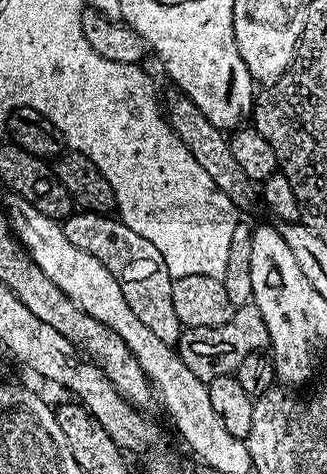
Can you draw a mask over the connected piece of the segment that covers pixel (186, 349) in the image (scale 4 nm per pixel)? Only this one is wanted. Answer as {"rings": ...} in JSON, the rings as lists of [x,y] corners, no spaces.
{"rings":[[[254,303],[236,308],[224,325],[217,327],[184,328],[177,342],[177,352],[183,362],[197,375],[197,379],[209,382],[224,375],[234,374],[235,368],[245,359],[245,355],[263,351],[270,346],[269,331],[265,327],[265,319],[261,319],[261,311],[257,311]]]}

